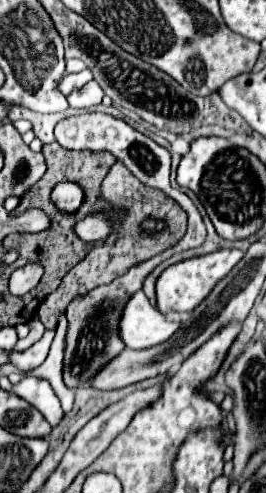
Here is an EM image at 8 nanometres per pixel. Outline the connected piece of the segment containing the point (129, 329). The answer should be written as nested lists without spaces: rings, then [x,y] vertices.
[[[138,291],[126,305],[120,321],[120,337],[128,349],[150,349],[168,341],[180,323],[170,321],[164,313],[150,305],[144,291]]]

